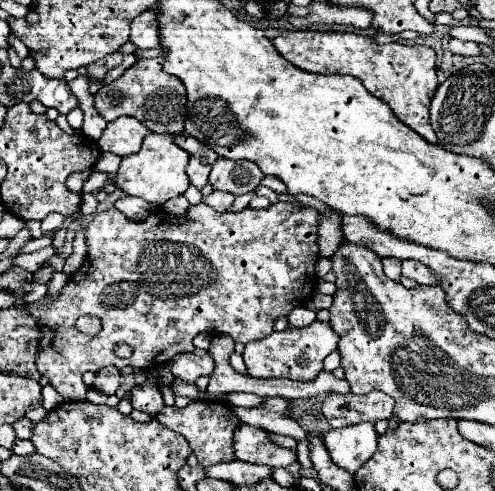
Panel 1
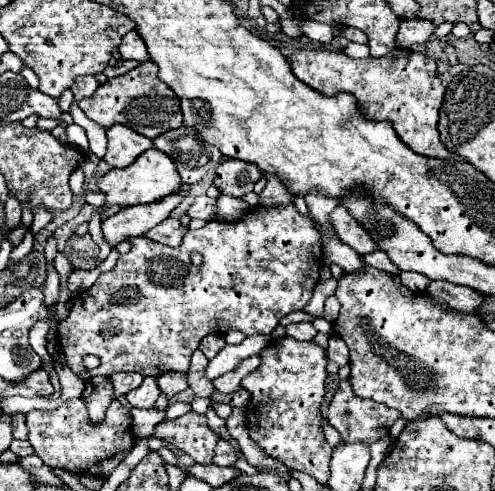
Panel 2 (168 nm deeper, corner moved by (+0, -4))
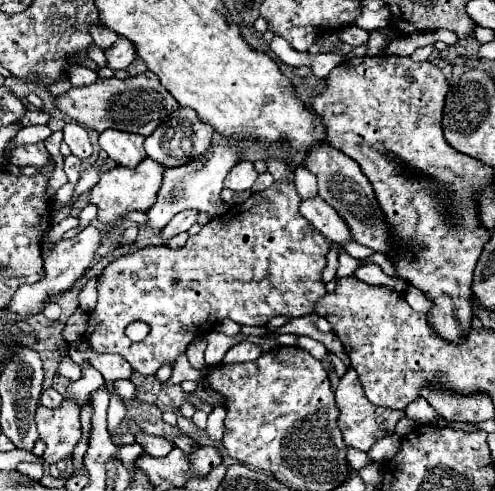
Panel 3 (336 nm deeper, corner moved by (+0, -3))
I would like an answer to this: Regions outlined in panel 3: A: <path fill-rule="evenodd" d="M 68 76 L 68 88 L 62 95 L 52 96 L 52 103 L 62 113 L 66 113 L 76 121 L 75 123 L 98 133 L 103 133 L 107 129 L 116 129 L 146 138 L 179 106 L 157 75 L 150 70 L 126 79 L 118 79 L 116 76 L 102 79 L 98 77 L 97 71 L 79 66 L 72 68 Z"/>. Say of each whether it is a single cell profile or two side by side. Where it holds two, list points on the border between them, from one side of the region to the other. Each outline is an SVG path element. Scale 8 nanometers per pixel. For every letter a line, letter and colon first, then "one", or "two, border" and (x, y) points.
A: two, border (98, 77), (90, 84), (80, 86), (68, 85)

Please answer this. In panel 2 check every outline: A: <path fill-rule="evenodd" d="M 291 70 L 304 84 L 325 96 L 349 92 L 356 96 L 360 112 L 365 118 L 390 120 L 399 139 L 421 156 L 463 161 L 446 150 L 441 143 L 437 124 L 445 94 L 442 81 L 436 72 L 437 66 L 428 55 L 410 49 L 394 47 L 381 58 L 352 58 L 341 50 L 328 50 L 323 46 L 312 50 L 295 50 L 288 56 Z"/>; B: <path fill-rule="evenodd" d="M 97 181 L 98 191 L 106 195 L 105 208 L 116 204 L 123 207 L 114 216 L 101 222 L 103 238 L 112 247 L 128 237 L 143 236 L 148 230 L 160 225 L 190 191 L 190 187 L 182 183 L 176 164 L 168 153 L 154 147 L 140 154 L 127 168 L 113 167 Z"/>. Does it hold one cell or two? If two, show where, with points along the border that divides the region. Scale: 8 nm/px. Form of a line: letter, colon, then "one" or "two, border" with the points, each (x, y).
A: one
B: two, border (183, 184), (177, 191), (156, 201), (125, 205), (123, 207)

